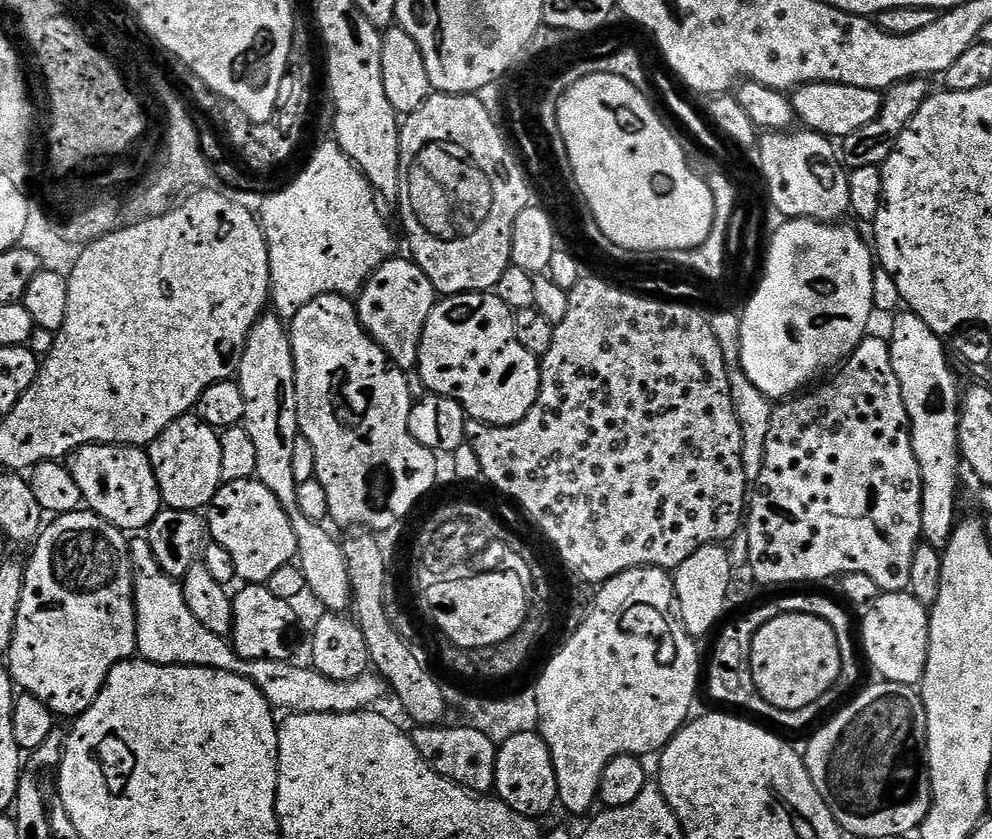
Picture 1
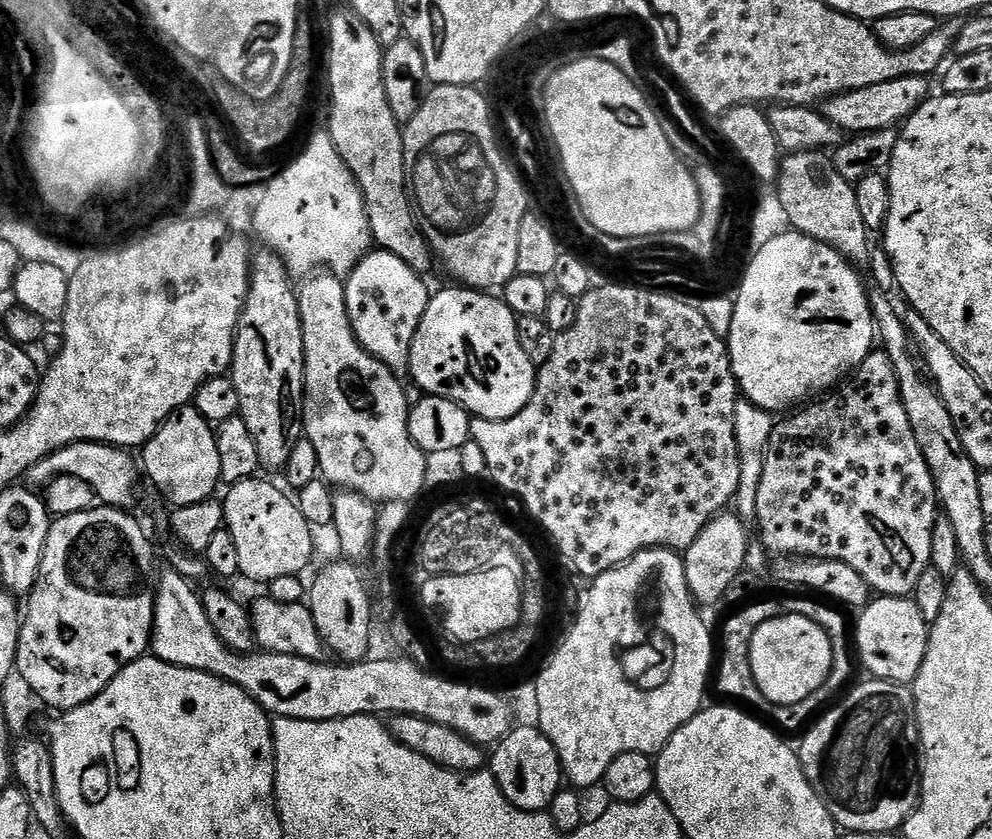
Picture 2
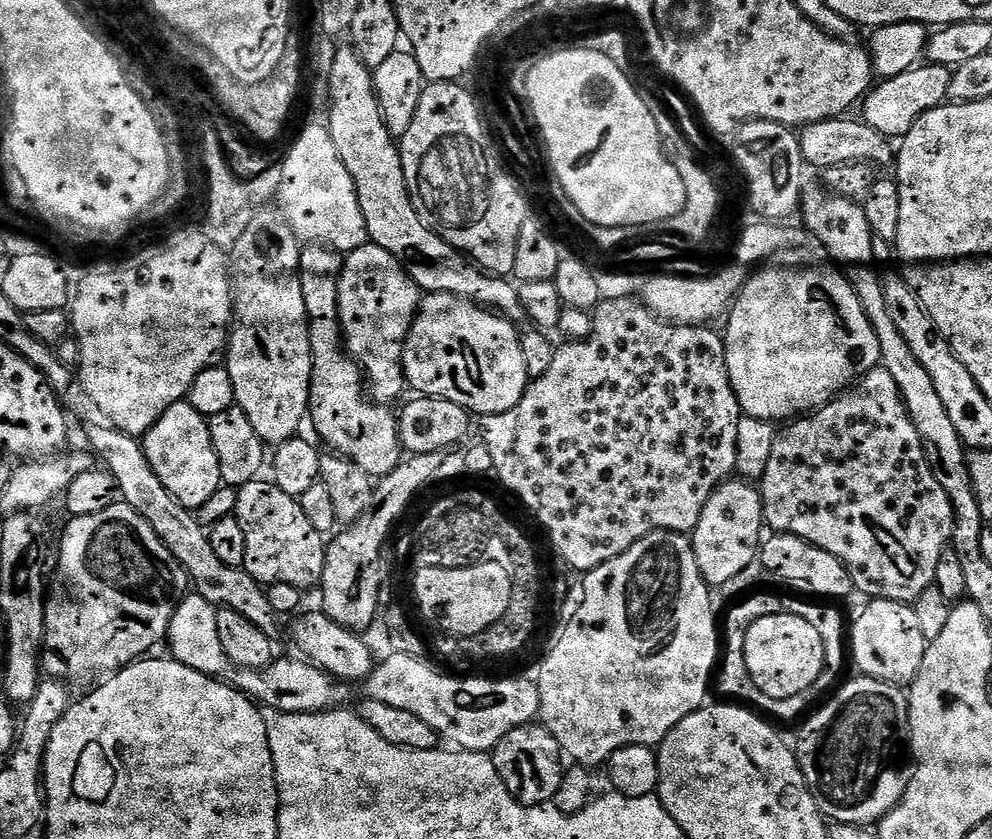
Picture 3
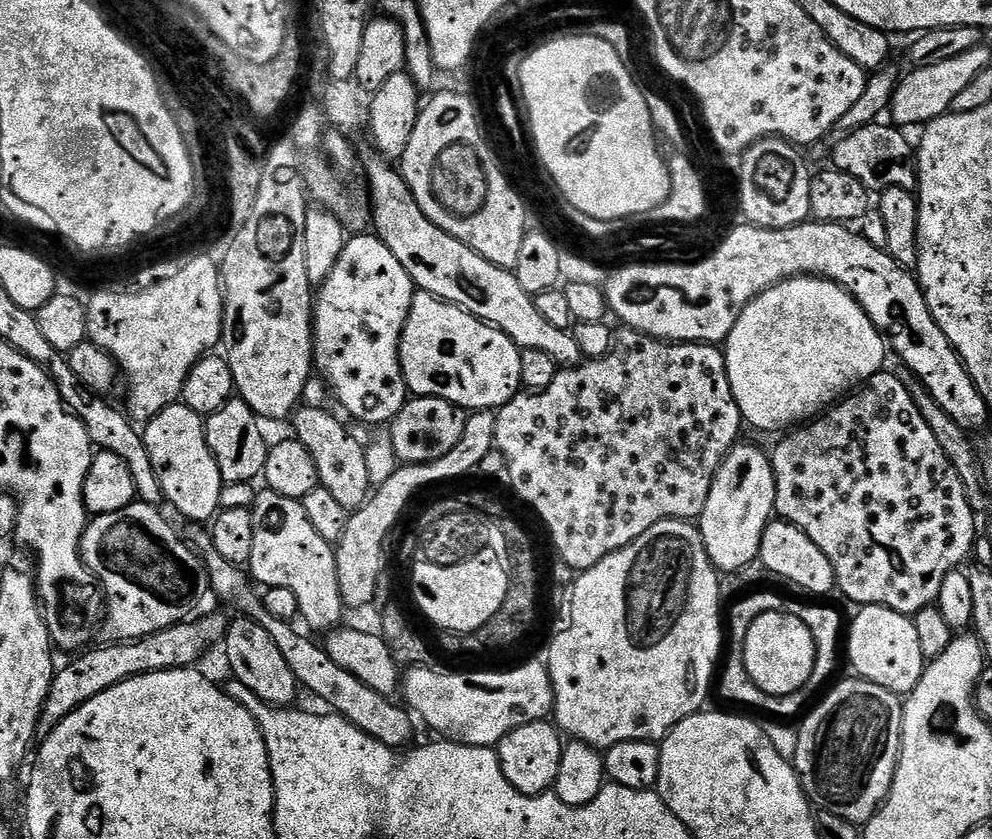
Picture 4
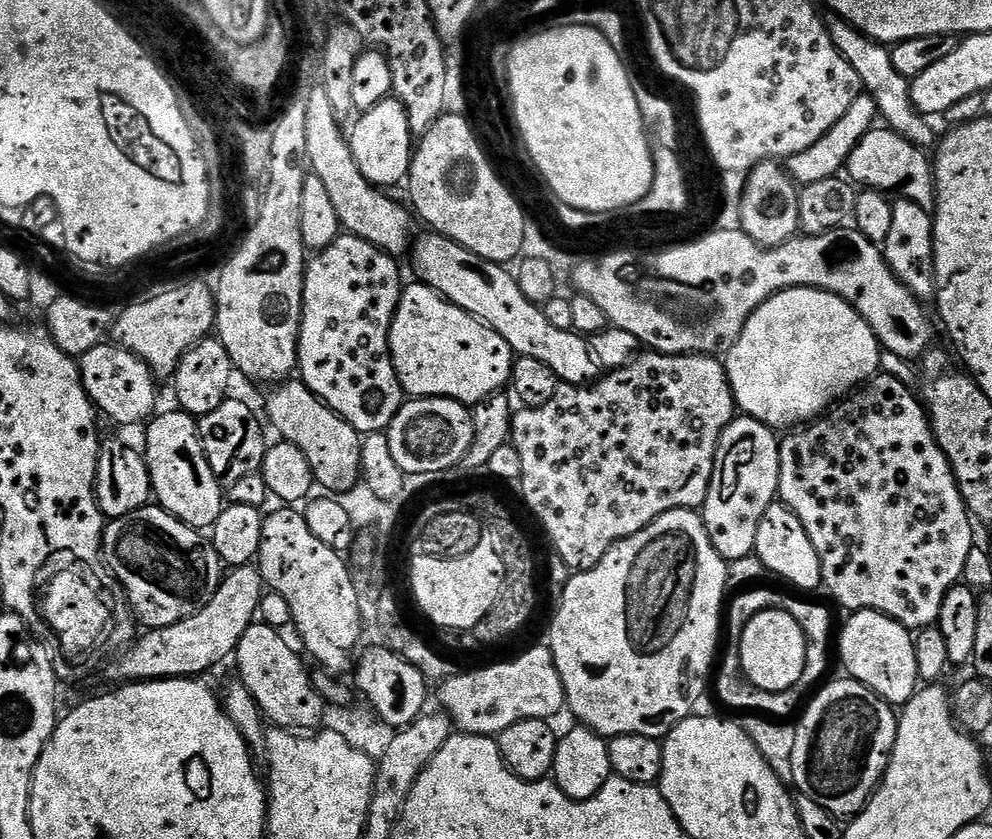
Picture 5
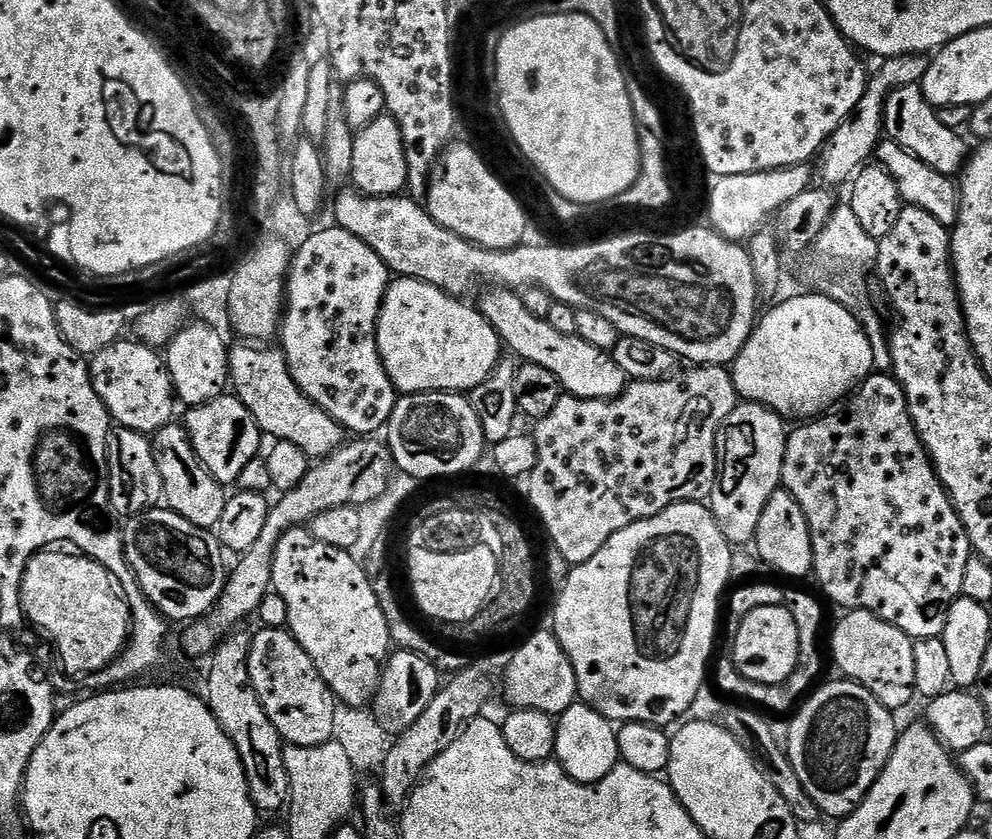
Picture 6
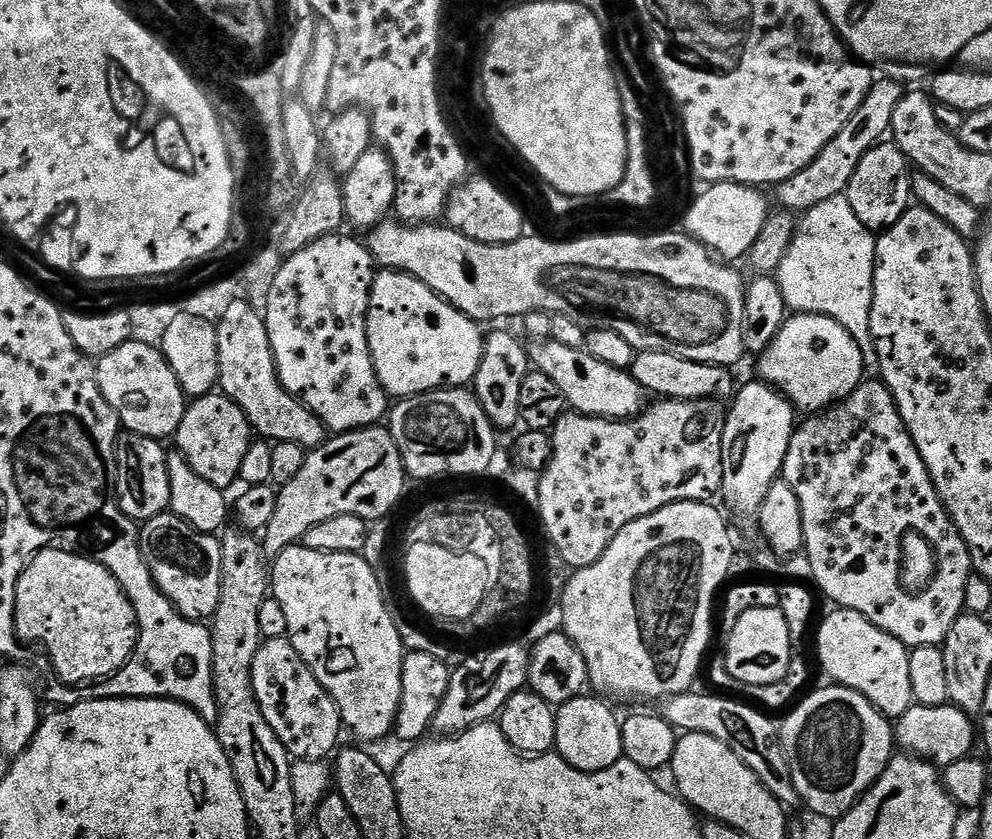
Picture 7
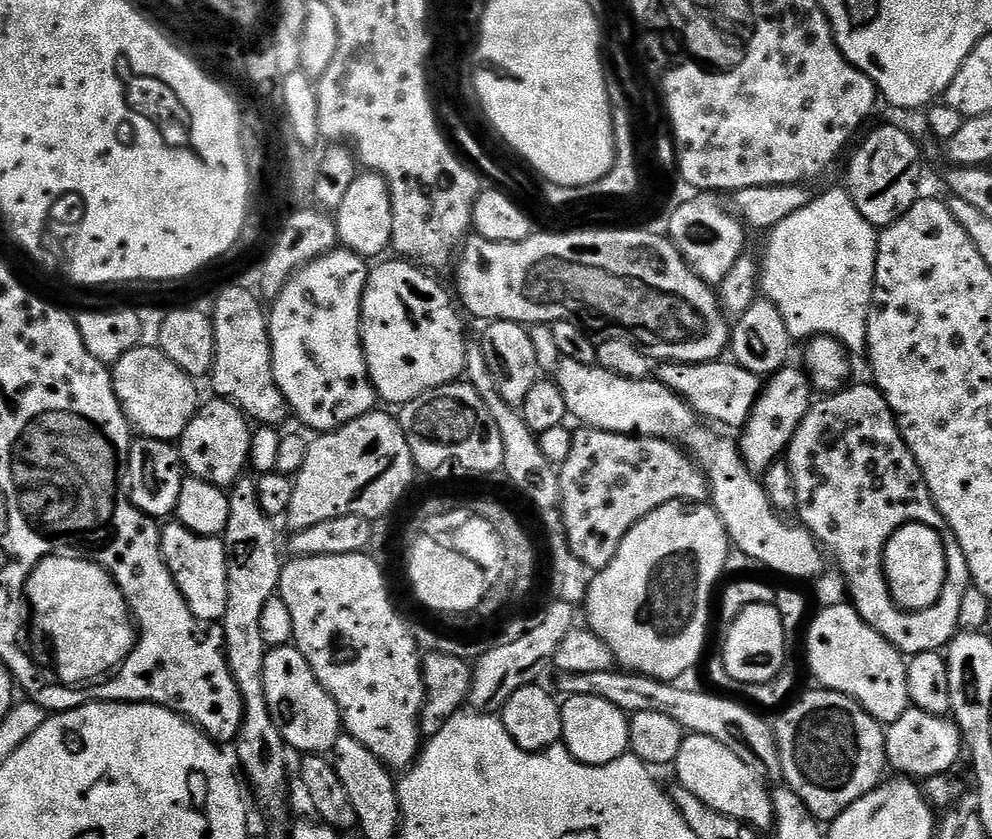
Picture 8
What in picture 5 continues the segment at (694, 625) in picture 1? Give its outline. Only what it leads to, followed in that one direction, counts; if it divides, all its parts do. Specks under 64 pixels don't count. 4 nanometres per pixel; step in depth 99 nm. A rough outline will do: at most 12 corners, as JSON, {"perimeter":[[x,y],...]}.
{"perimeter":[[737,415],[702,509],[729,562],[753,555],[780,490],[780,440]]}

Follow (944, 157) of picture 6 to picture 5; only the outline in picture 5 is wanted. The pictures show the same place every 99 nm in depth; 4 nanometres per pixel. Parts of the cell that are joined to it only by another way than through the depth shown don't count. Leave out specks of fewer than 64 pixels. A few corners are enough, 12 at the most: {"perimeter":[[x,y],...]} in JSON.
{"perimeter":[[841,16],[830,42],[854,66],[879,119],[919,148],[938,135],[891,51]]}

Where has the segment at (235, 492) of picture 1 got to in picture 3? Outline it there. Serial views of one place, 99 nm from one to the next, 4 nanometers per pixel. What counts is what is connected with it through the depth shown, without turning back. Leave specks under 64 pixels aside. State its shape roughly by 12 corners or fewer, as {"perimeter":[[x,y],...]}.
{"perimeter":[[257,478],[238,489],[243,569],[315,589],[326,540],[297,497]]}

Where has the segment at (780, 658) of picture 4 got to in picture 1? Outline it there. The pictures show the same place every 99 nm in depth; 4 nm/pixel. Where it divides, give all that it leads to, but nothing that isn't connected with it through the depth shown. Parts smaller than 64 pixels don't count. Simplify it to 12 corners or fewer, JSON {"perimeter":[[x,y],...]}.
{"perimeter":[[803,610],[754,634],[754,682],[770,706],[810,708],[838,682],[832,627]]}

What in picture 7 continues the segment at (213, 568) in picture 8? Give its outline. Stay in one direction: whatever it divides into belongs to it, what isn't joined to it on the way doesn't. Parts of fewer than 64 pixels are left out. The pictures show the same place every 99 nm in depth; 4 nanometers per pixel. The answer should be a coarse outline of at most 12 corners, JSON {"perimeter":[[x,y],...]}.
{"perimeter":[[181,516],[143,521],[140,549],[187,620],[215,617],[221,541]]}

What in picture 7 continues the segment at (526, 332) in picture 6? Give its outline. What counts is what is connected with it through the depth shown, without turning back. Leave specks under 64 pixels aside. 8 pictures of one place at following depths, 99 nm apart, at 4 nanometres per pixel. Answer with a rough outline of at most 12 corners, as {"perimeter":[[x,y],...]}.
{"perimeter":[[551,338],[530,364],[571,411],[630,420],[646,393],[631,371]]}

